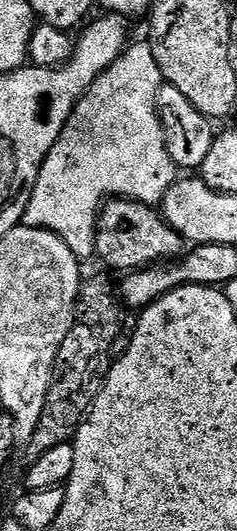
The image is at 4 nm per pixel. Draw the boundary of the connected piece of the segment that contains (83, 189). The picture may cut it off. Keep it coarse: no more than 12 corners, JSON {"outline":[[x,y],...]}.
{"outline":[[134,44],[76,104],[26,227],[95,256],[104,201],[155,206],[177,179]]}

